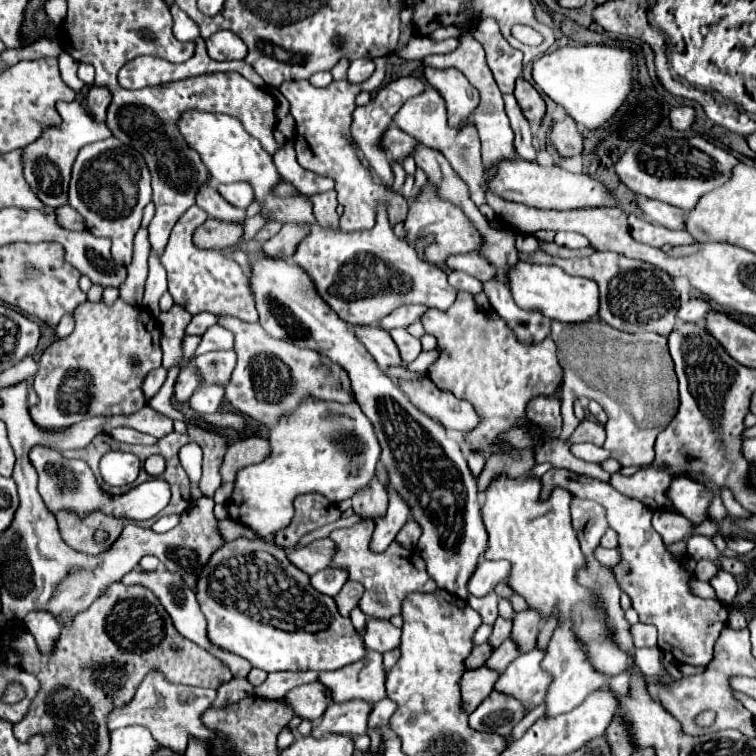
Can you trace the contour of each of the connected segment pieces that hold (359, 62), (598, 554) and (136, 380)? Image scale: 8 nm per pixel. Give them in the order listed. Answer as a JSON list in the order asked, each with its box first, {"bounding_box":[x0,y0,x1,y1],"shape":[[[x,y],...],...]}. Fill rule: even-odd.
[{"bounding_box":[348,59,374,83],"shape":[[[356,59],[350,63],[348,69],[348,81],[352,83],[362,83],[374,73],[374,61],[372,59]]]},{"bounding_box":[594,547,620,567],"shape":[[[596,547],[594,549],[594,557],[606,565],[606,567],[612,567],[620,561],[620,555],[618,555],[618,549],[604,549],[604,547]]]},{"bounding_box":[30,299,162,431],"shape":[[[118,299],[112,307],[104,305],[102,301],[100,301],[100,303],[90,303],[90,301],[86,301],[86,303],[82,303],[82,305],[76,307],[76,311],[74,311],[74,321],[76,321],[76,329],[72,331],[72,335],[68,335],[66,339],[54,341],[54,343],[42,353],[42,357],[40,357],[40,361],[38,361],[38,373],[34,375],[33,388],[36,390],[38,397],[40,397],[40,401],[38,401],[38,405],[30,407],[30,417],[32,417],[32,421],[34,421],[38,427],[42,427],[42,429],[46,429],[46,431],[58,431],[58,429],[72,427],[74,423],[82,421],[86,415],[130,415],[130,413],[134,413],[134,411],[140,411],[140,409],[146,405],[146,397],[144,397],[144,393],[142,393],[144,377],[146,377],[152,369],[158,369],[160,363],[162,363],[162,349],[160,349],[160,341],[158,341],[158,339],[160,339],[158,323],[156,323],[156,319],[154,319],[146,309],[142,309],[142,307],[126,305],[126,303],[122,303],[122,299]],[[130,357],[138,357],[138,359],[140,359],[140,369],[138,369],[138,371],[130,365]]]}]

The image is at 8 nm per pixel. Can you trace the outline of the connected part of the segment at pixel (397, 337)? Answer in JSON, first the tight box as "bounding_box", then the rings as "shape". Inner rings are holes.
{"bounding_box":[390,329,422,365],"shape":[[[392,329],[390,335],[392,335],[394,343],[398,345],[398,351],[400,351],[400,355],[402,355],[402,363],[404,363],[404,365],[412,363],[412,361],[420,355],[420,351],[422,351],[420,341],[418,341],[416,337],[412,337],[406,329]]]}

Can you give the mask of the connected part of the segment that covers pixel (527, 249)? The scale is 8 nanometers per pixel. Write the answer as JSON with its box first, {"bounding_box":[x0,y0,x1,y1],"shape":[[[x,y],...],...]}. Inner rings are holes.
{"bounding_box":[516,233,538,255],"shape":[[[516,233],[516,249],[520,253],[532,255],[532,251],[538,249],[538,241],[534,239],[534,235],[520,235],[520,233]]]}

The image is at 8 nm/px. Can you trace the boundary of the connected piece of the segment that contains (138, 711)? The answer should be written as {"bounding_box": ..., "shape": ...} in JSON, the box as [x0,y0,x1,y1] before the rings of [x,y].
{"bounding_box":[108,671,220,749],"shape":[[[150,671],[142,685],[138,687],[136,695],[126,707],[114,709],[108,719],[110,731],[118,727],[128,727],[128,725],[144,725],[152,731],[154,739],[160,741],[162,745],[170,749],[184,749],[184,743],[188,741],[188,735],[194,735],[204,741],[216,741],[220,737],[218,731],[206,729],[202,723],[202,713],[212,705],[216,699],[216,690],[203,687],[188,687],[188,685],[174,685],[168,683],[158,671]]]}

